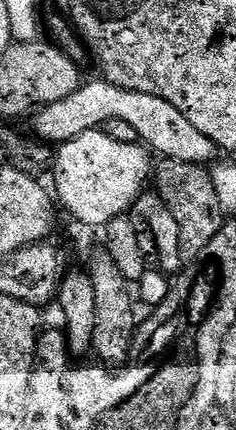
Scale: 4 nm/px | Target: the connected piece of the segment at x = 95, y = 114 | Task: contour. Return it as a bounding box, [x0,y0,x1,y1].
[32,77,219,165]

